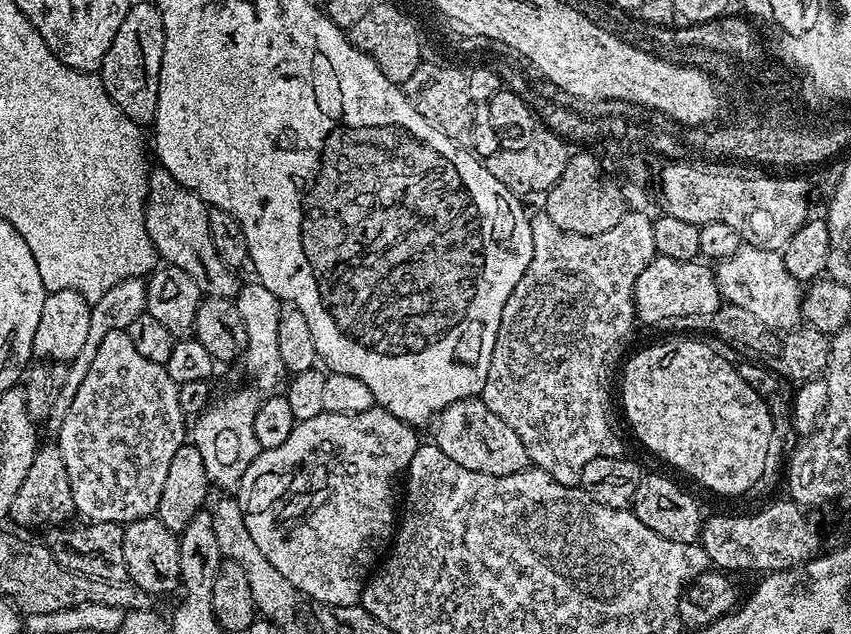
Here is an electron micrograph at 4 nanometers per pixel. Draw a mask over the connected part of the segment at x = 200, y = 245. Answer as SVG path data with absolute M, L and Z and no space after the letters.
M178 182L172 183L177 186L176 190L172 190L172 198L166 198L160 204L160 220L154 220L154 242L156 248L160 251L160 259L165 265L174 270L178 270L178 274L182 274L182 278L186 278L186 282L191 286L193 293L201 296L209 296L210 298L231 298L233 302L239 300L241 292L245 291L246 283L240 275L241 269L234 268L225 262L222 262L221 256L214 248L214 241L210 236L210 226L208 225L208 211L205 201L195 196L190 190L186 190L186 186L178 186Z

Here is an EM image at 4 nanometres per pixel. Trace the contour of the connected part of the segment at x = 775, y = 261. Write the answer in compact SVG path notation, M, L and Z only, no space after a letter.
M773 247L771 248L758 248L758 249L751 249L749 251L750 258L746 258L742 262L742 266L738 267L736 270L736 296L734 296L734 302L742 307L742 310L747 310L749 311L750 314L754 315L754 318L760 319L761 322L765 323L766 326L770 326L771 329L774 329L776 331L778 330L791 330L795 329L801 322L800 320L800 312L802 316L802 311L804 308L804 288L801 282L799 280L792 276L790 272L786 269L786 266L782 260L781 253L777 250L774 249Z

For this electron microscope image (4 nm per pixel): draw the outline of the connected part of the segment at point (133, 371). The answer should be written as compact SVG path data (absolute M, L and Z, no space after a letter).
M122 328L108 331L100 344L97 343L93 351L91 364L87 368L82 382L79 383L78 390L75 391L74 398L71 399L66 414L63 416L62 426L59 428L59 438L56 441L56 447L60 450L58 458L64 467L64 475L67 478L68 493L72 500L73 511L79 517L81 515L86 519L83 521L98 526L121 526L120 524L126 526L145 521L155 515L160 487L163 485L168 463L171 461L171 456L178 450L178 447L186 442L187 437L186 417L180 412L178 406L178 387L179 385L168 380L160 364L144 361L143 357L139 356Z

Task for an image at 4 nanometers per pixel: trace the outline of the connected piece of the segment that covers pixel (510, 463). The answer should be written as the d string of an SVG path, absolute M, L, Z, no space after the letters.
M457 406L443 414L434 432L434 447L441 452L454 466L467 472L476 472L480 476L494 478L510 478L523 476L529 471L530 465L526 458L526 450L498 422L494 422L478 406Z

